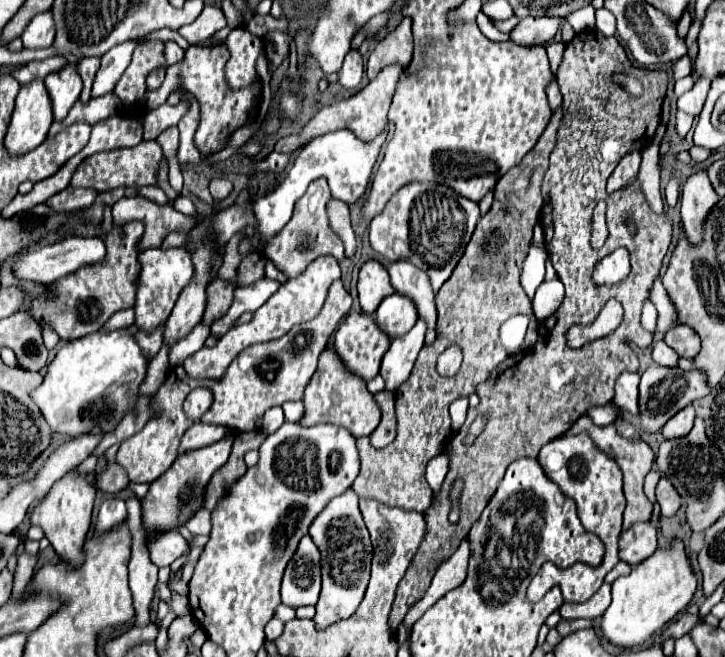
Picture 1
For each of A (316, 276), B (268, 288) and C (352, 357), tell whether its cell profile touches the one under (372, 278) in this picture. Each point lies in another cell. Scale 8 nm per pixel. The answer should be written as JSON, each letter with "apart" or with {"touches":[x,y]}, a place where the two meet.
{"A":"apart","B":"apart","C":{"touches":[366,313]}}

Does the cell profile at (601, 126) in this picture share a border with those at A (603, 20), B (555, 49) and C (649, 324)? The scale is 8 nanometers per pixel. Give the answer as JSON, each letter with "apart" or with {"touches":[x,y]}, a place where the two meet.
{"A":{"touches":[603,34]},"B":{"touches":[561,58]},"C":{"touches":[642,308]}}

